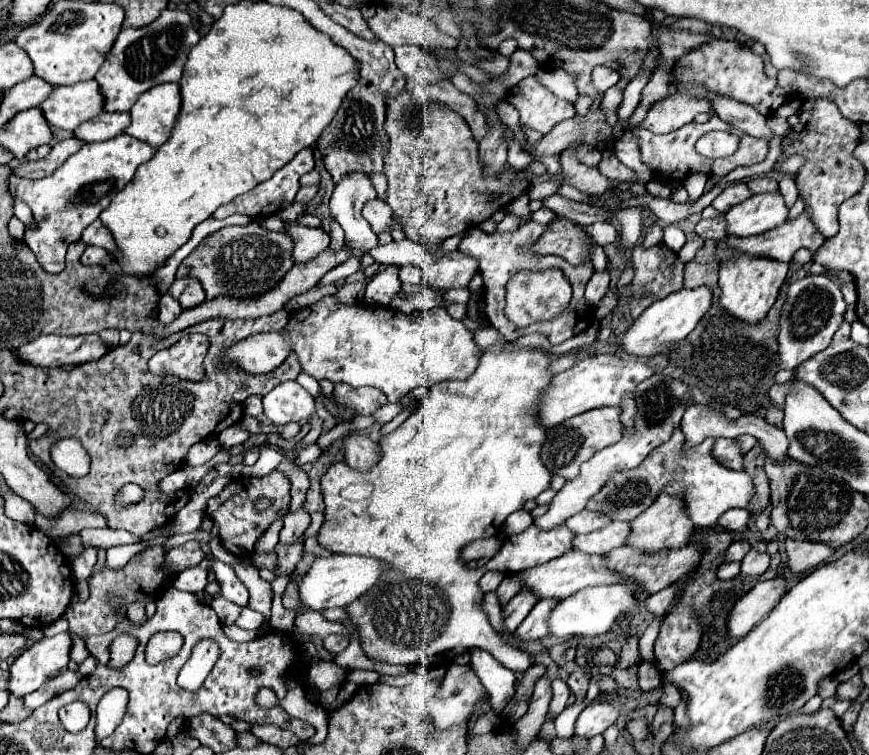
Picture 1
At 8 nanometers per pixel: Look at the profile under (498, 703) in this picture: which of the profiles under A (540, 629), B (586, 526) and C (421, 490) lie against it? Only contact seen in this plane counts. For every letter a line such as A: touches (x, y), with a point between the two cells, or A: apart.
A: apart
B: apart
C: touches (493, 657)

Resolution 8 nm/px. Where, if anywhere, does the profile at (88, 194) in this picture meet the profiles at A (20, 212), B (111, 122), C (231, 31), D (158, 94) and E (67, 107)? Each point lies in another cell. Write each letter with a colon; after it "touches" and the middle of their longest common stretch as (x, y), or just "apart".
A: touches (29, 209)
B: touches (104, 139)
C: touches (127, 182)
D: touches (140, 140)
E: apart

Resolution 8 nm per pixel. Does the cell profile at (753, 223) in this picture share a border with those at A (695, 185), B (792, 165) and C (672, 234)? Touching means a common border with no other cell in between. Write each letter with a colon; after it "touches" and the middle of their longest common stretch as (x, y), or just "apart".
A: apart
B: apart
C: apart

